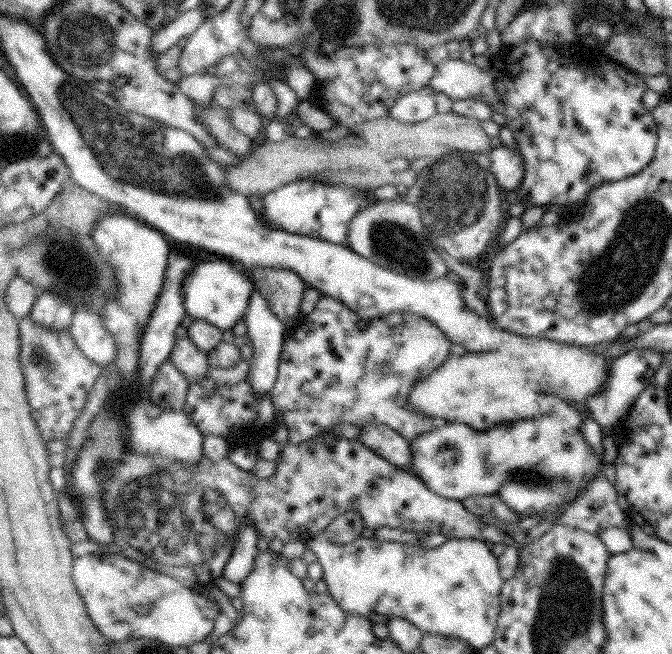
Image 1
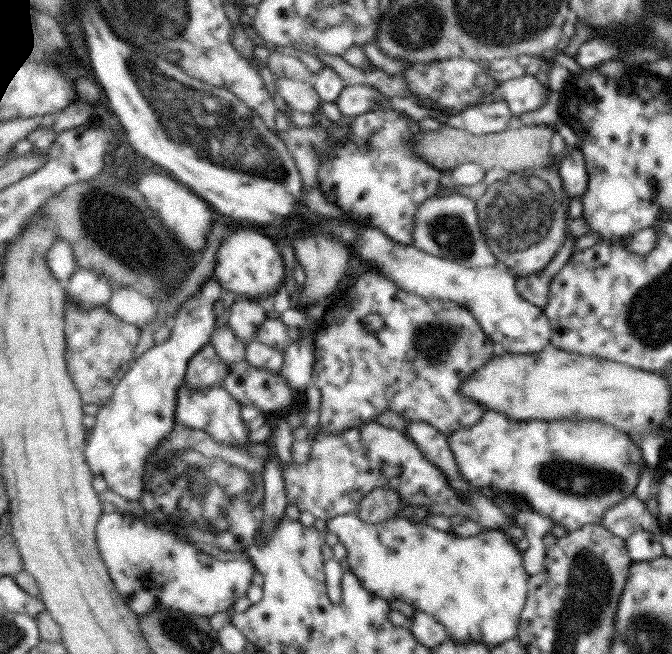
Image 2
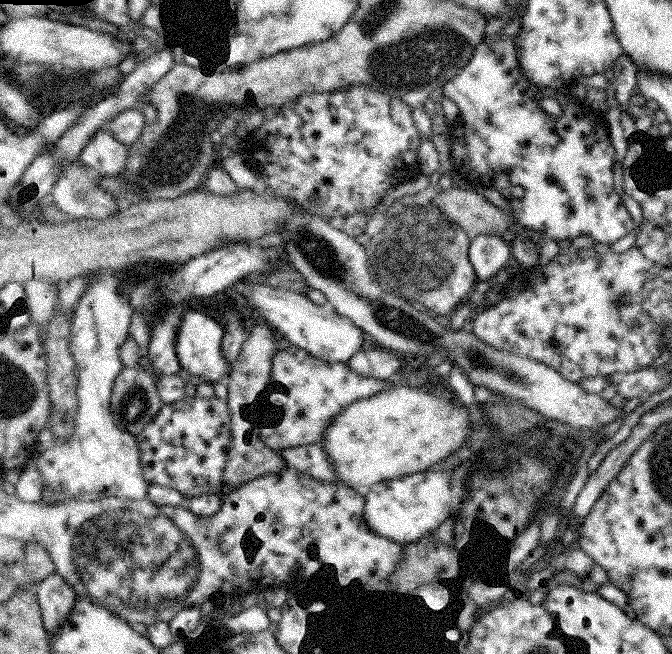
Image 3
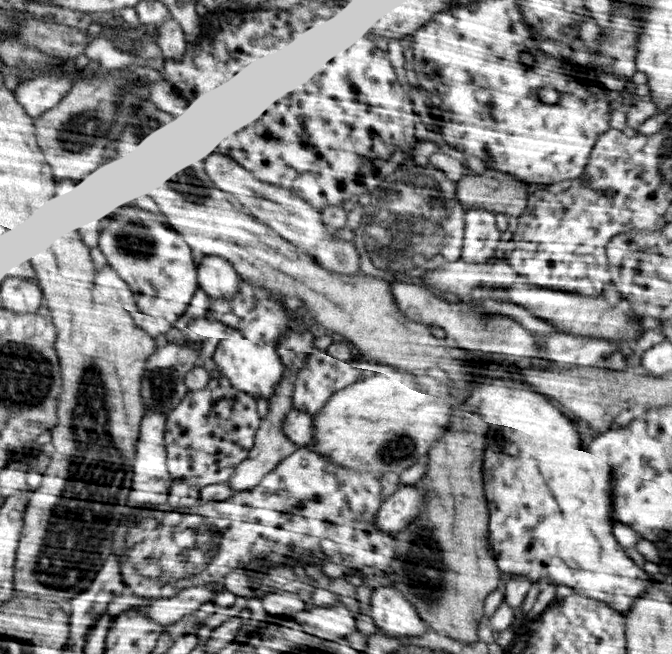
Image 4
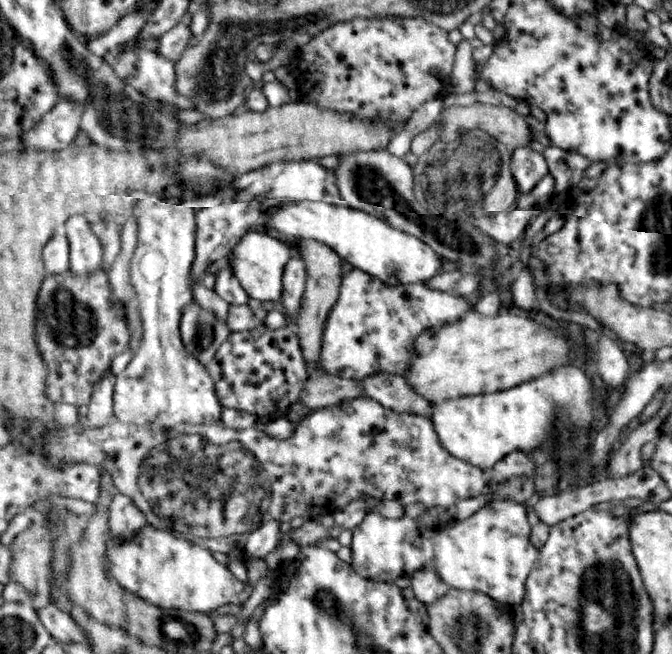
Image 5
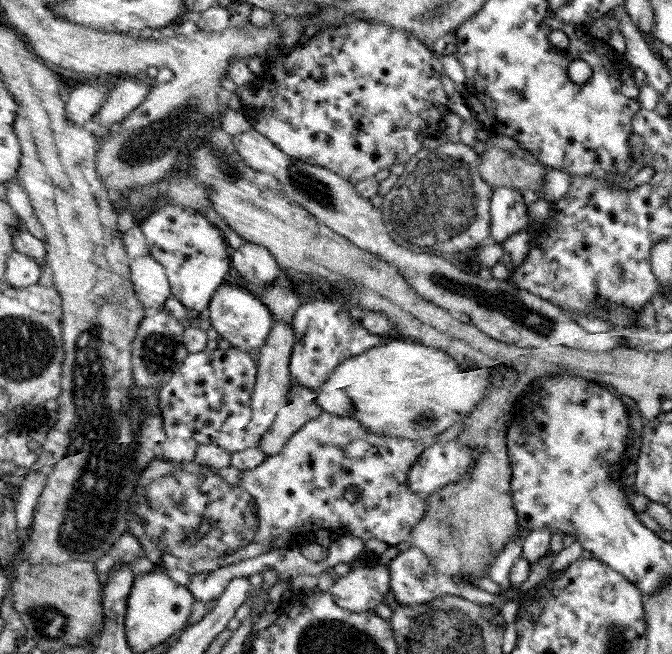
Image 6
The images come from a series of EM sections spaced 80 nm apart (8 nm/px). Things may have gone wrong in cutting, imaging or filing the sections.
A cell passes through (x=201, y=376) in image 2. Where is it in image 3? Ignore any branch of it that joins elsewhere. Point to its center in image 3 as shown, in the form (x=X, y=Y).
(x=136, y=400)

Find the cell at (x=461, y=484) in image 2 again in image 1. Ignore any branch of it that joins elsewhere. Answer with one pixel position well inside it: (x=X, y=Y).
(x=393, y=445)

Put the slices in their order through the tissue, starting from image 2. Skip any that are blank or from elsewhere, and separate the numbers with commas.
2, 1, 5, 3, 6, 4

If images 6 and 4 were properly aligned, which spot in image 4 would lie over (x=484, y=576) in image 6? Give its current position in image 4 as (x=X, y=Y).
(x=469, y=617)

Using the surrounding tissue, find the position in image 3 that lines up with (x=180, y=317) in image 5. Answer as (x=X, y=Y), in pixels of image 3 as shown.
(x=112, y=390)

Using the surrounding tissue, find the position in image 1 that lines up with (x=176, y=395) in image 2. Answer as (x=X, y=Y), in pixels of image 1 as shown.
(x=138, y=426)

